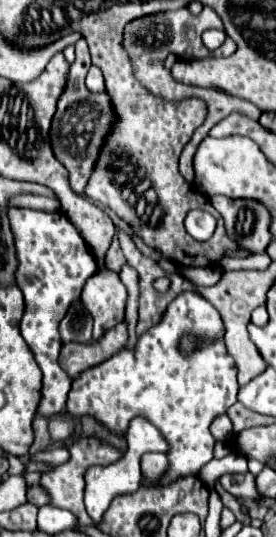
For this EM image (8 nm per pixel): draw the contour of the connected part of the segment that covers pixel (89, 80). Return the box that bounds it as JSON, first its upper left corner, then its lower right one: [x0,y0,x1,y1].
[86,66,104,92]

